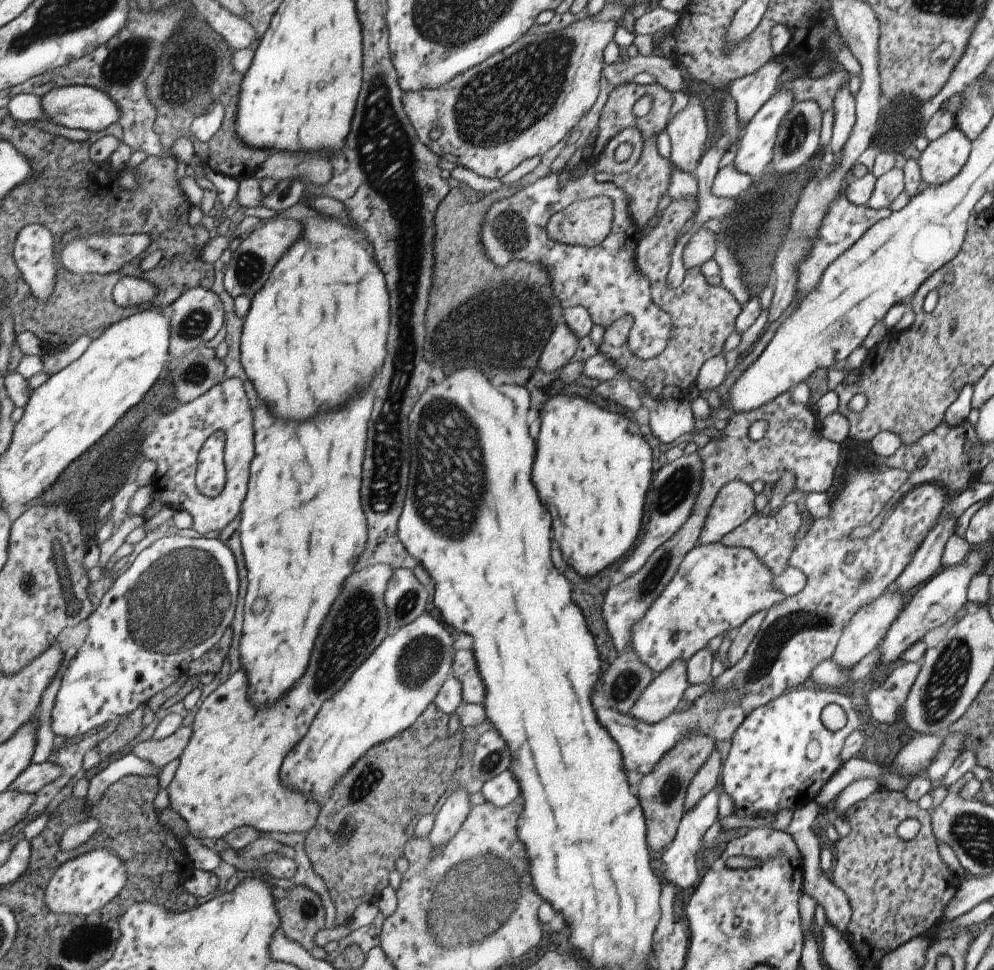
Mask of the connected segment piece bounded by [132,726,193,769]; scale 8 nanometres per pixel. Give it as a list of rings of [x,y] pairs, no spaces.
[[[182,726],[175,734],[165,737],[163,740],[151,738],[142,743],[137,743],[132,752],[137,757],[162,769],[170,762],[180,758],[188,747],[192,734],[192,726]]]

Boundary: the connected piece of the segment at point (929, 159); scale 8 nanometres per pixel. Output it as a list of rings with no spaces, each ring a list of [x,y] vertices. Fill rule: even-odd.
[[[956,126],[951,127],[920,152],[916,162],[920,179],[929,185],[946,183],[960,171],[969,151],[970,140]]]

